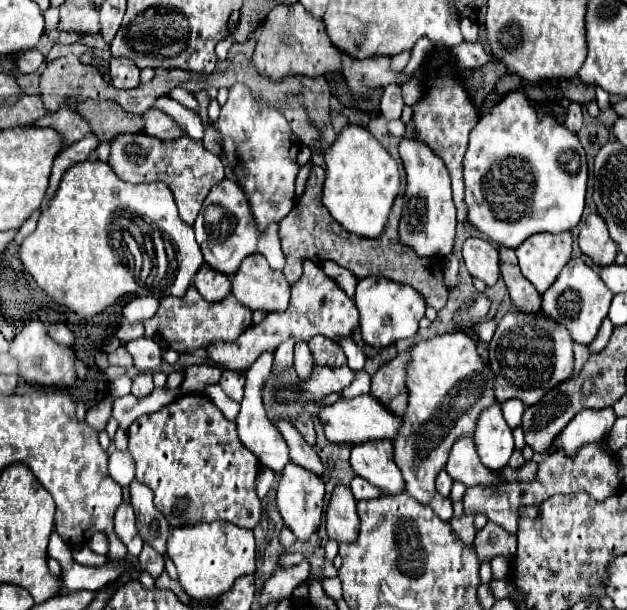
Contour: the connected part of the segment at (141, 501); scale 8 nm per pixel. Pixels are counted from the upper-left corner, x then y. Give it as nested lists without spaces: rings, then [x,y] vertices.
[[[138,481],[130,483],[130,495],[132,495],[132,507],[136,511],[136,525],[140,537],[150,543],[160,555],[166,555],[166,541],[170,535],[170,527],[162,513],[154,507],[152,491]]]

